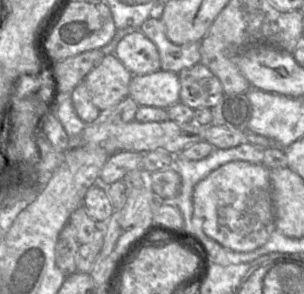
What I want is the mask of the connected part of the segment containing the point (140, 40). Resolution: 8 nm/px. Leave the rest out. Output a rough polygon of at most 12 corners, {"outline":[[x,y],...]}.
{"outline":[[140,29],[114,54],[133,75],[161,69],[156,45]]}

